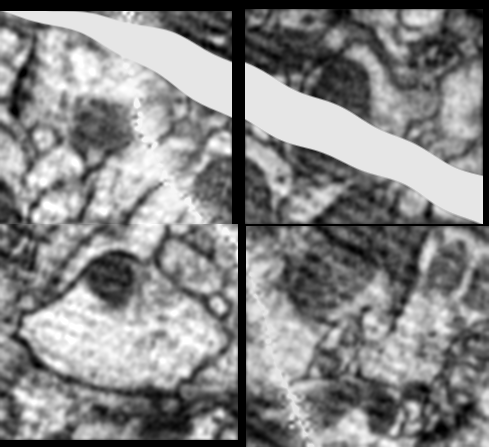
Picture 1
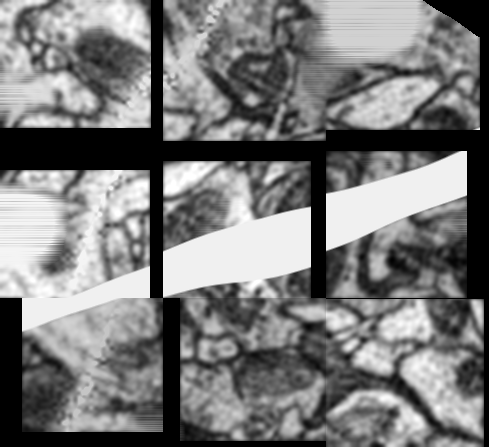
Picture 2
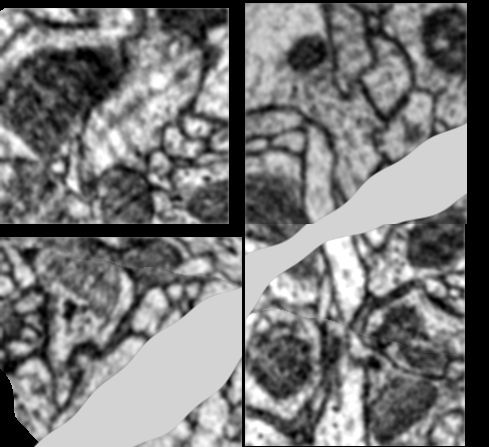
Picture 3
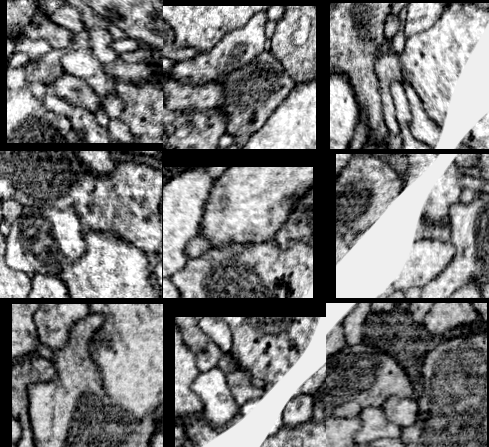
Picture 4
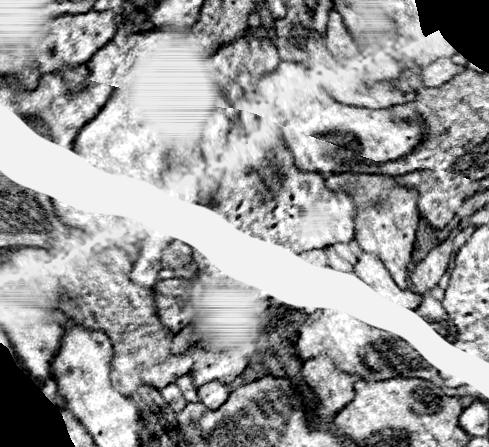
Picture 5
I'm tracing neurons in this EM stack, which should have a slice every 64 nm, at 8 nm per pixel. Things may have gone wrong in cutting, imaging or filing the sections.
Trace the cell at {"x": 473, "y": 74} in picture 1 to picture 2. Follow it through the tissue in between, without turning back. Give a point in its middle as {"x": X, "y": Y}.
{"x": 442, "y": 315}

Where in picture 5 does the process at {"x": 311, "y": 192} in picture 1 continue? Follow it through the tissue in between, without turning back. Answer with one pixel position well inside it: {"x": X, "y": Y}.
{"x": 372, "y": 273}

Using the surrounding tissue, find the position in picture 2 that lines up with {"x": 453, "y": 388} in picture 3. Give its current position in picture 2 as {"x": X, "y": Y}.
{"x": 297, "y": 38}

